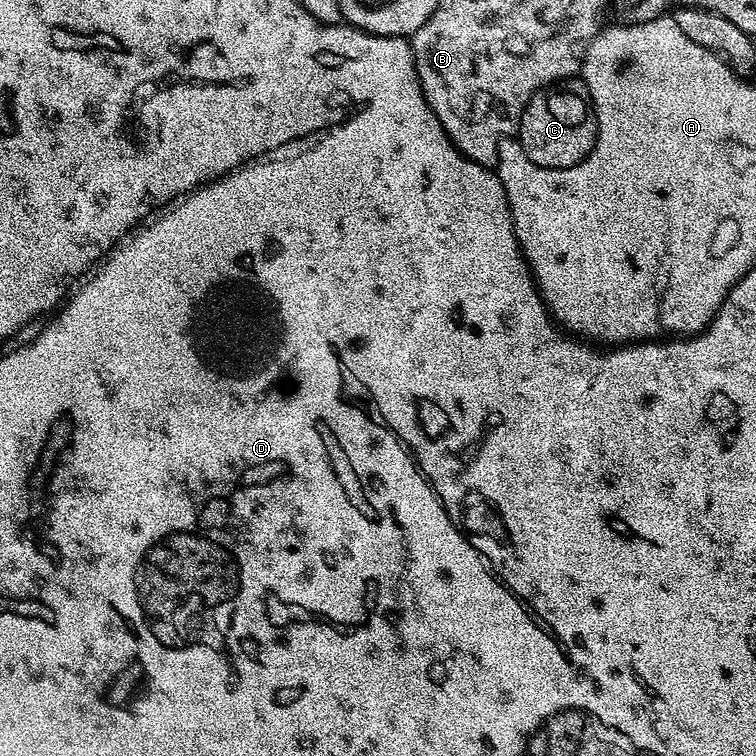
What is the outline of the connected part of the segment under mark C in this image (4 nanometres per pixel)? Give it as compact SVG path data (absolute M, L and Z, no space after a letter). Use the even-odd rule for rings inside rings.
M573 78L537 91L523 111L516 138L528 160L546 169L566 169L584 160L596 144L596 117L588 98L587 85L581 79Z

